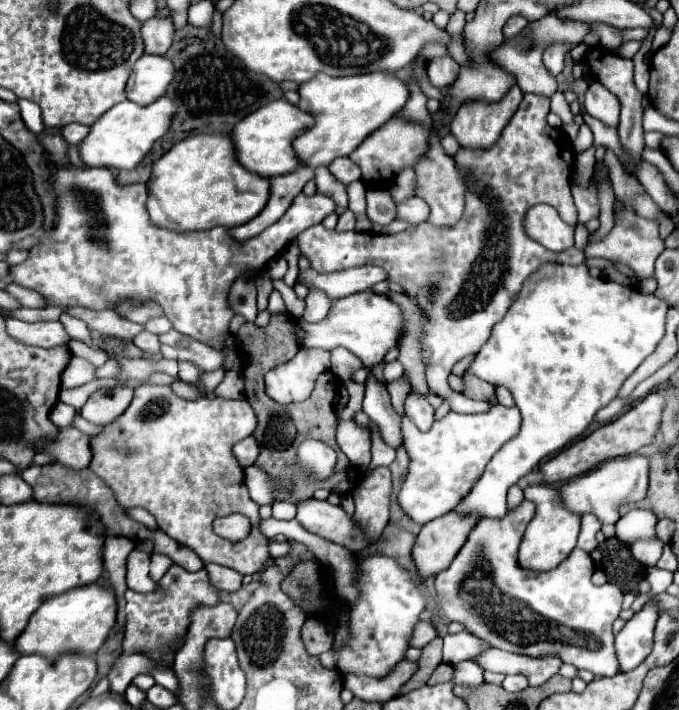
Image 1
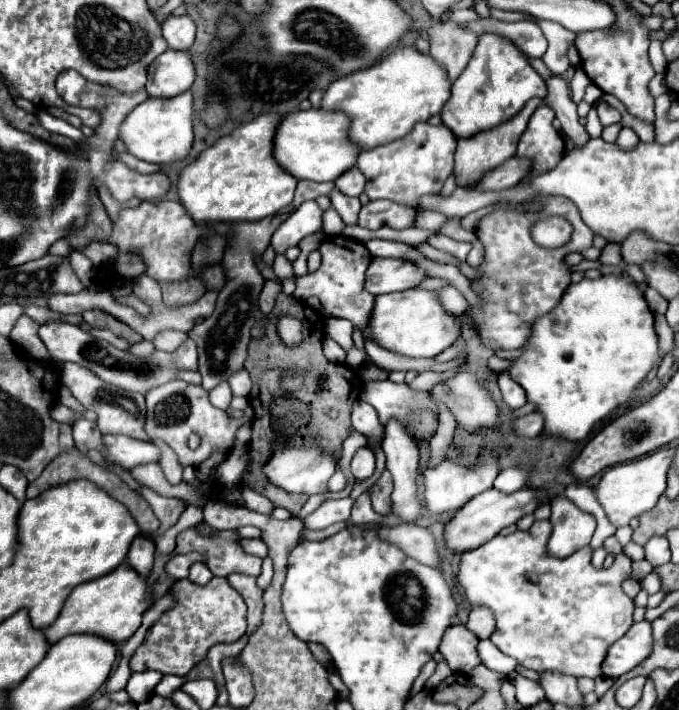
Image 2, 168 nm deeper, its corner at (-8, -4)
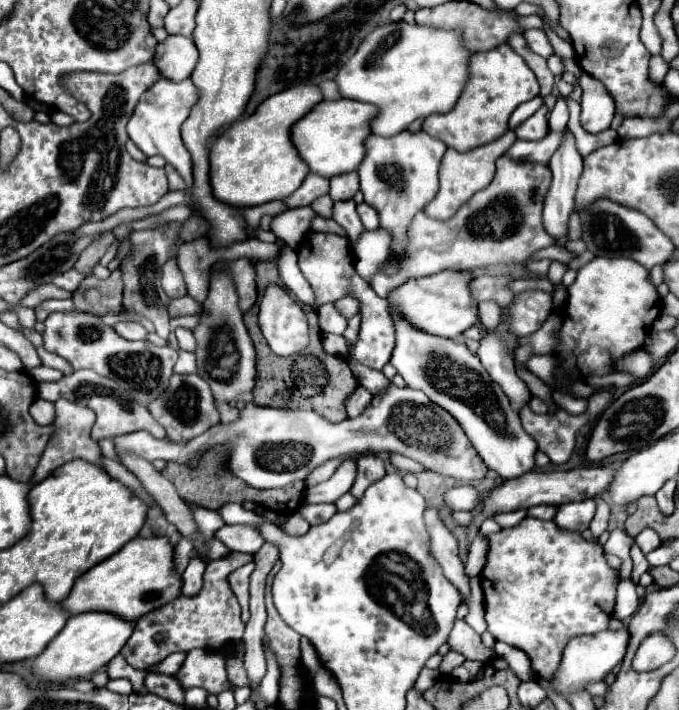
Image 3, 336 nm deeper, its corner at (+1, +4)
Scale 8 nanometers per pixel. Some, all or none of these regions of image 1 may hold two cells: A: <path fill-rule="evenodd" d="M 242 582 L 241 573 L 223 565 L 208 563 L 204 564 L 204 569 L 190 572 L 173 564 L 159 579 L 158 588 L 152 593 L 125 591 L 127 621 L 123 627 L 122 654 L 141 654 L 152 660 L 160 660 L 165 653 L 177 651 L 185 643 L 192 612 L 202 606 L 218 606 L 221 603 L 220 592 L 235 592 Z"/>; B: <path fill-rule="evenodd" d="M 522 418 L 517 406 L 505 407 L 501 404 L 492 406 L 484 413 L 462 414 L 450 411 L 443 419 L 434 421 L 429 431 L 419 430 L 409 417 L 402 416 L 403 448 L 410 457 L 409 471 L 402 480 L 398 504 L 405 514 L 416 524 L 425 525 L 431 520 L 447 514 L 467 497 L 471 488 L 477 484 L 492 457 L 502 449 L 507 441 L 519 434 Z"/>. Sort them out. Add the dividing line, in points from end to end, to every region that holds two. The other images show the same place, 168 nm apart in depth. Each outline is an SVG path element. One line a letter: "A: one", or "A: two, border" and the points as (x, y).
A: two, border (204, 567), (209, 580), (220, 591)
B: one

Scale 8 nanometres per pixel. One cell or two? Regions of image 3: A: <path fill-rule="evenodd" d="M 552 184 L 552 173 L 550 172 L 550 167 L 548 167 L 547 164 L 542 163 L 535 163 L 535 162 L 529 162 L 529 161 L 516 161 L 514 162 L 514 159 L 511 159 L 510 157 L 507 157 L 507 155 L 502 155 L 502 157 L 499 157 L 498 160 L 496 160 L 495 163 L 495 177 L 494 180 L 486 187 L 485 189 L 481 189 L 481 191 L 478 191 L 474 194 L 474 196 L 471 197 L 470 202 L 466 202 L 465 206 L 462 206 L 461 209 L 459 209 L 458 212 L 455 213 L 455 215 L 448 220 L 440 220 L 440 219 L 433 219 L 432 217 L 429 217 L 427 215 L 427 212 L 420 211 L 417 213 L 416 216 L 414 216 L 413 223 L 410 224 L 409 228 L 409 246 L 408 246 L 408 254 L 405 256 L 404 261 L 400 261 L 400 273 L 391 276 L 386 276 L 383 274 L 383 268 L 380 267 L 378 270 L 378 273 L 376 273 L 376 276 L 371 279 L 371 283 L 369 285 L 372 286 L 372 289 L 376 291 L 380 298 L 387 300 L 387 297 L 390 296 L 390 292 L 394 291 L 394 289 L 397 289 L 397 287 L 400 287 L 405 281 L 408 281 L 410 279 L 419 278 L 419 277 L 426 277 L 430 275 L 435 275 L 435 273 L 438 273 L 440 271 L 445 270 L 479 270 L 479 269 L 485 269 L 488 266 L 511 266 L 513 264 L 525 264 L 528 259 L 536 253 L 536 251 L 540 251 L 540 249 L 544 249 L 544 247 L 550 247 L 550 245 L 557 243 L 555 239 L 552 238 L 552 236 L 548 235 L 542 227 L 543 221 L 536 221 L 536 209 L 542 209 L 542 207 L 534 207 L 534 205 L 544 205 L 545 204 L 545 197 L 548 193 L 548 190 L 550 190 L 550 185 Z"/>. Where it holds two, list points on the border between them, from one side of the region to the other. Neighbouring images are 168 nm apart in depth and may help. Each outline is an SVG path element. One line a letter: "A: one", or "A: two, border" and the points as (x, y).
A: one

